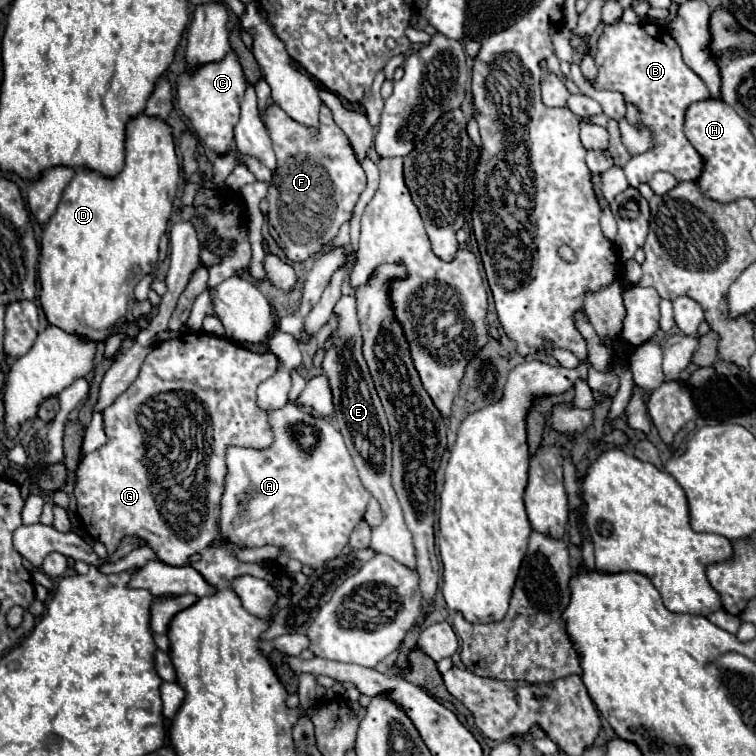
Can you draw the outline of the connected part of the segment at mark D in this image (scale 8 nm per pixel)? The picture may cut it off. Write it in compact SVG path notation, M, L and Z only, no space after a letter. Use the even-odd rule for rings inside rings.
M140 113L136 117L132 117L126 123L126 163L124 169L116 175L116 177L104 177L102 173L88 169L88 167L78 167L76 175L72 177L72 181L66 185L62 199L56 207L56 213L52 215L52 219L44 225L44 233L42 233L42 249L40 249L40 263L38 263L38 273L40 273L40 303L42 309L46 313L46 319L50 325L56 325L68 333L80 333L86 335L90 339L98 339L104 341L108 339L108 335L116 329L118 319L132 319L132 307L134 307L134 287L136 283L148 275L154 267L154 263L158 261L158 243L160 237L166 233L166 225L172 213L172 201L176 197L176 189L178 189L178 179L180 179L180 161L176 157L176 149L174 149L174 139L172 139L172 127L164 121L164 119L148 119L148 115Z

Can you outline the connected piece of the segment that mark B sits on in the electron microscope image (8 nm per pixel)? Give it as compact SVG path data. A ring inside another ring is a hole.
M618 21L614 25L606 25L598 39L594 59L598 67L598 81L594 87L622 93L626 103L638 107L640 123L652 131L652 151L632 157L624 167L626 179L632 187L648 183L658 171L668 171L678 181L694 181L700 177L704 167L700 153L686 139L682 127L686 109L696 101L708 99L710 93L704 81L682 61L680 45L670 37L670 33L668 43L664 43L662 33L664 27L658 23L628 25Z

